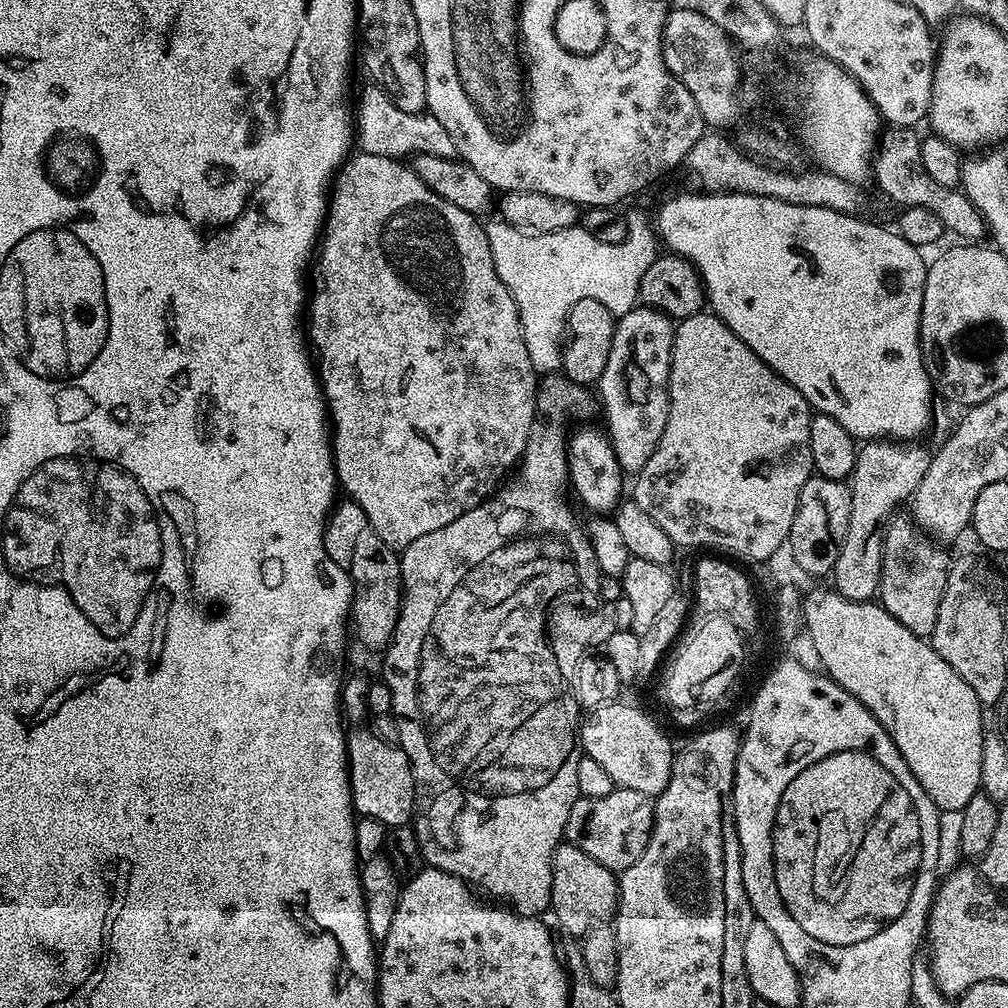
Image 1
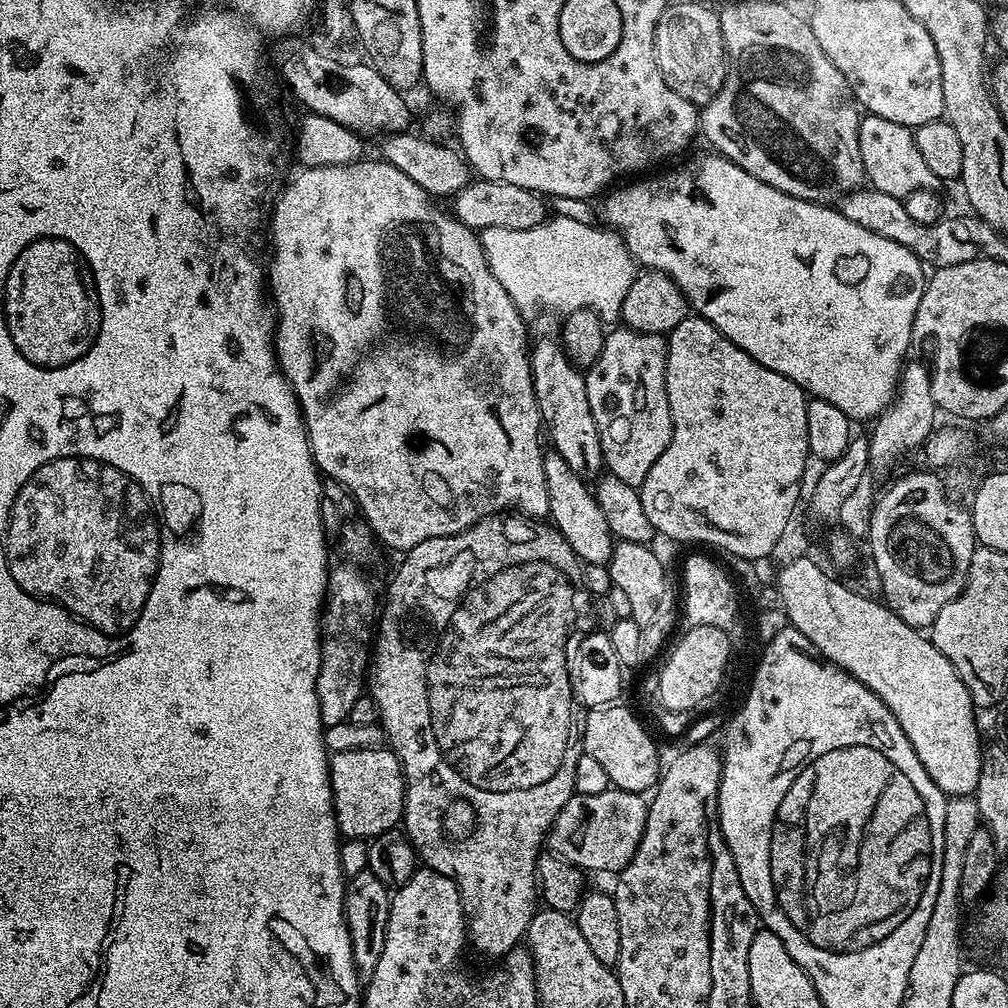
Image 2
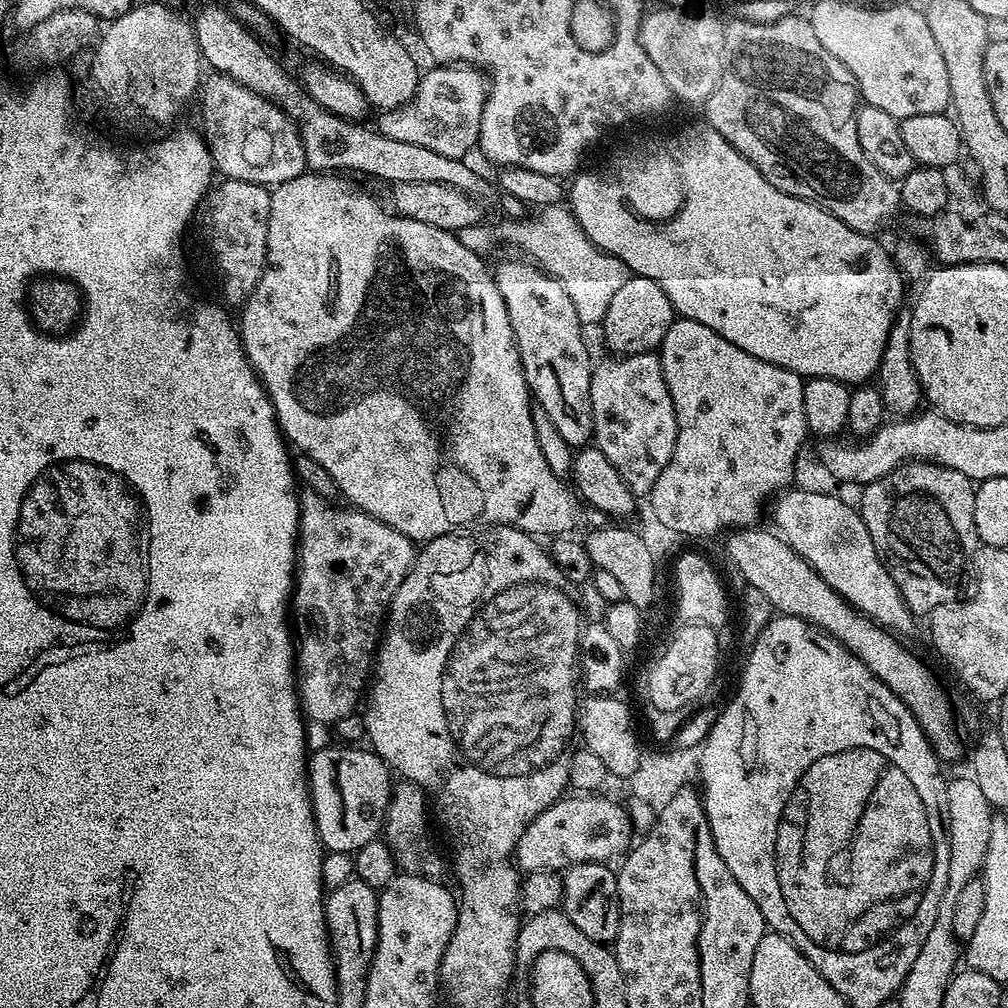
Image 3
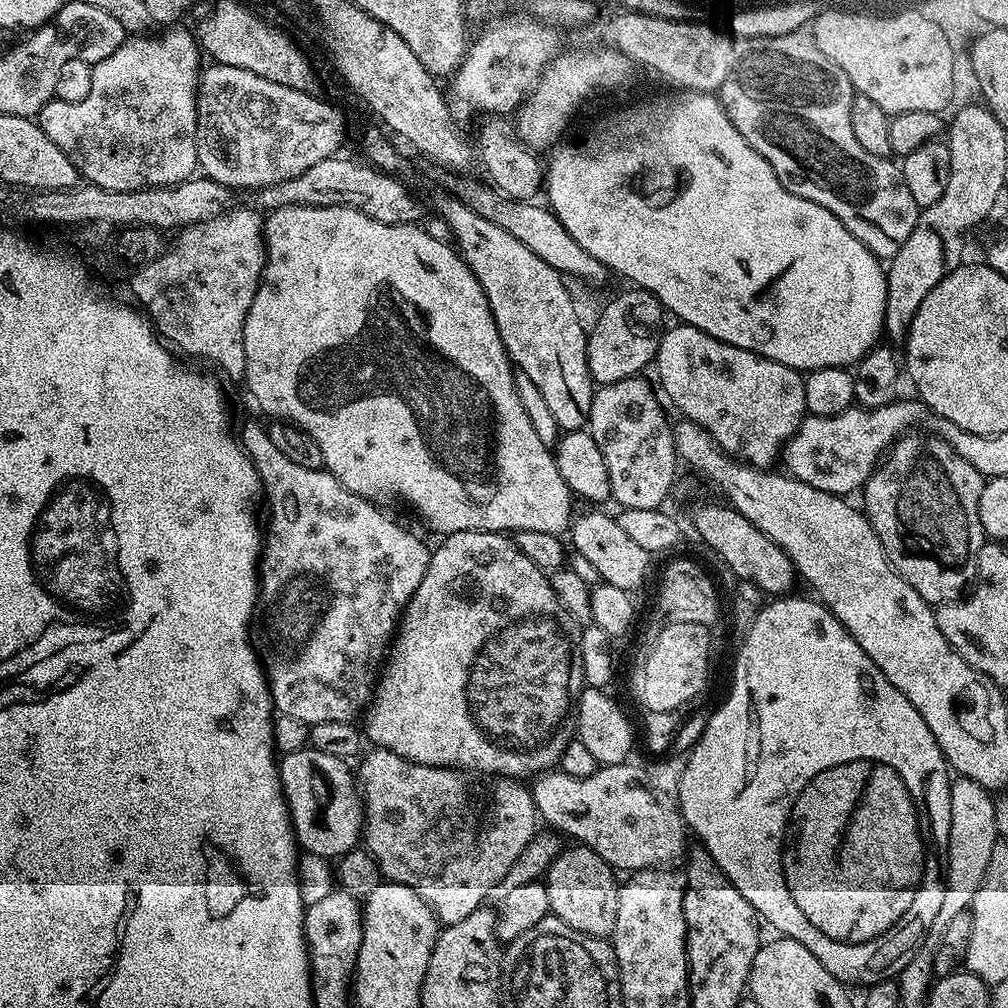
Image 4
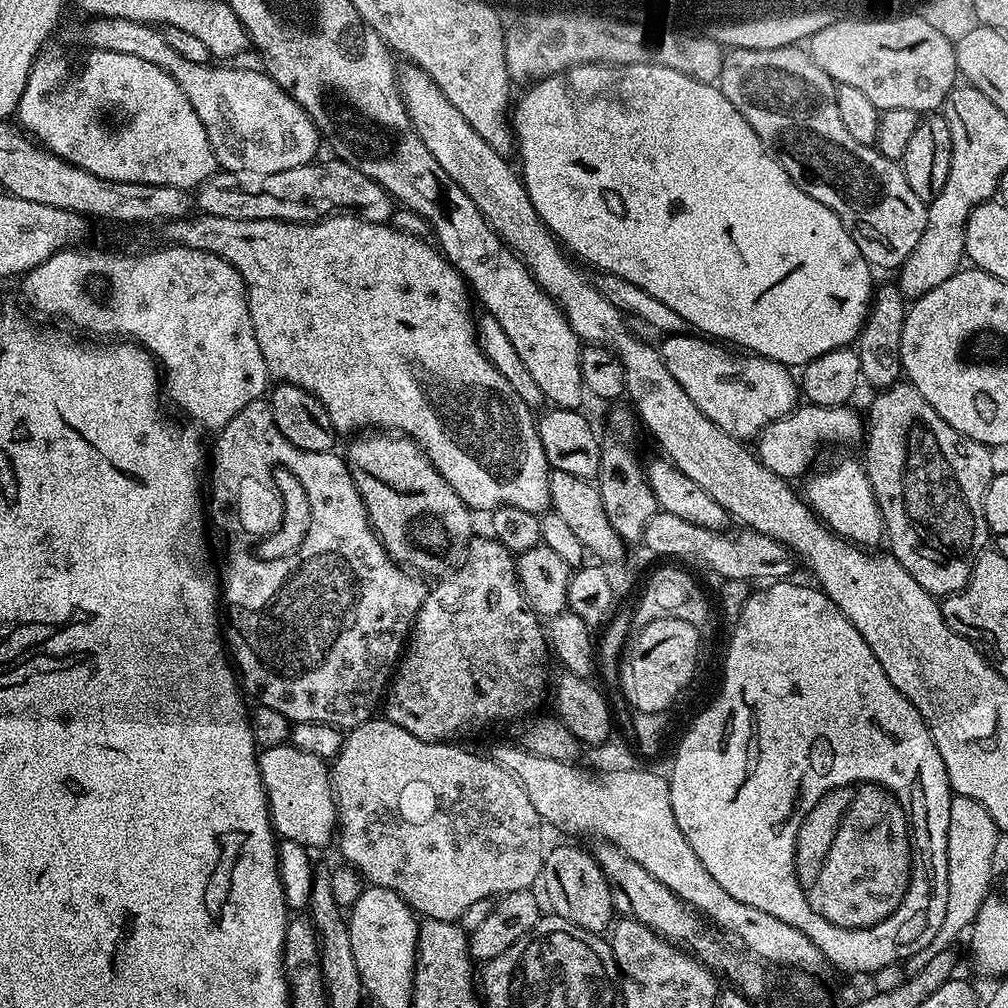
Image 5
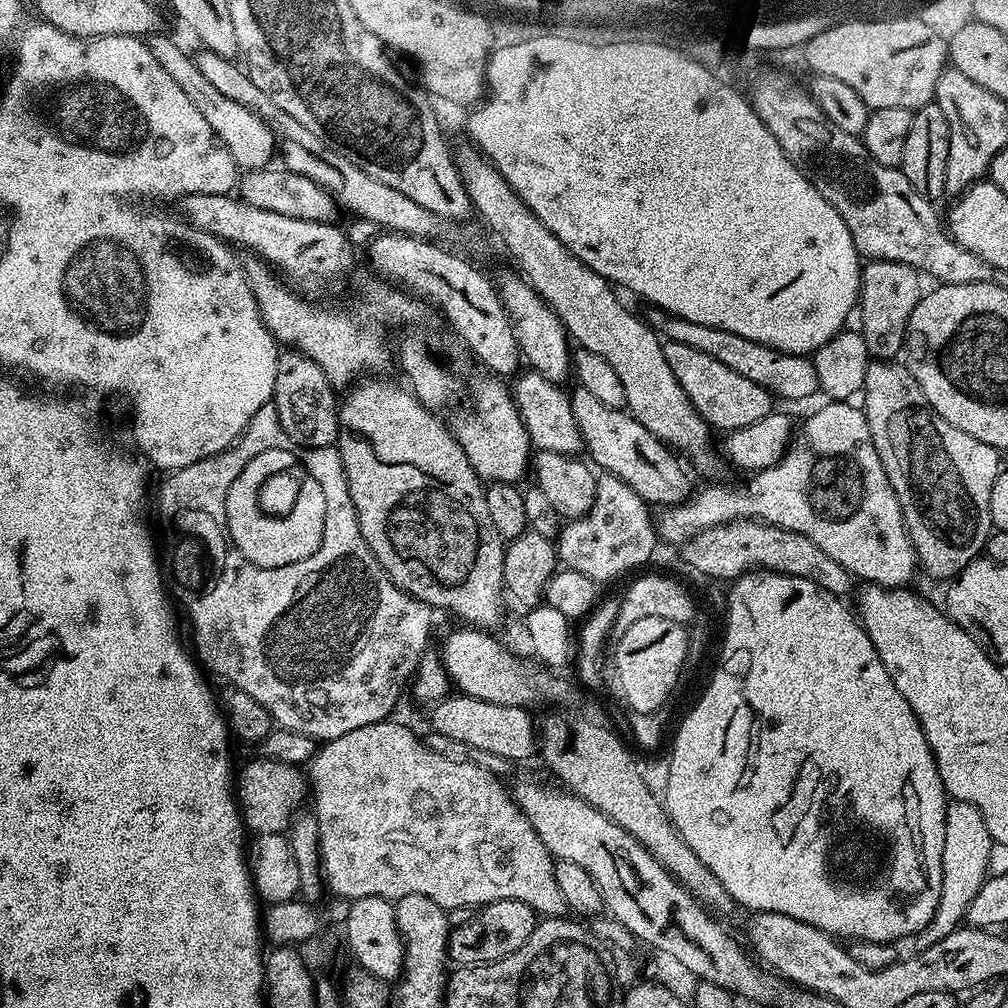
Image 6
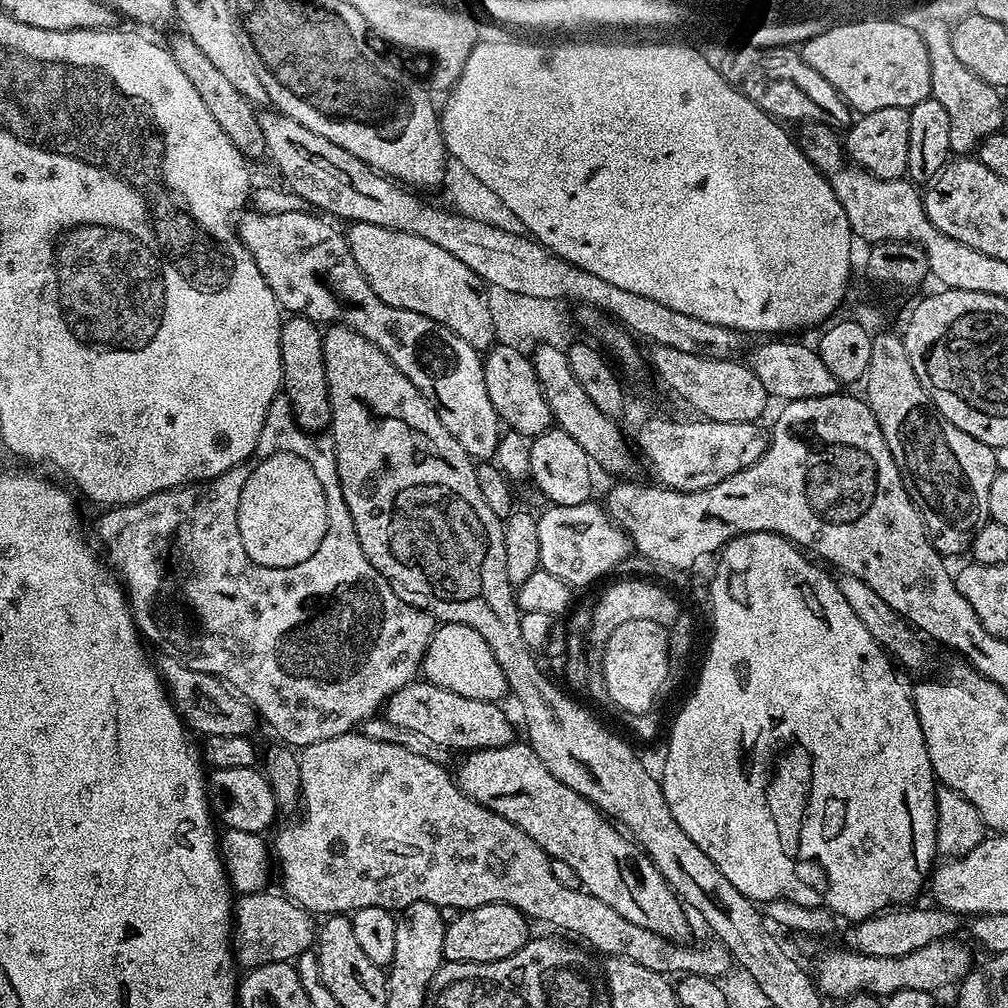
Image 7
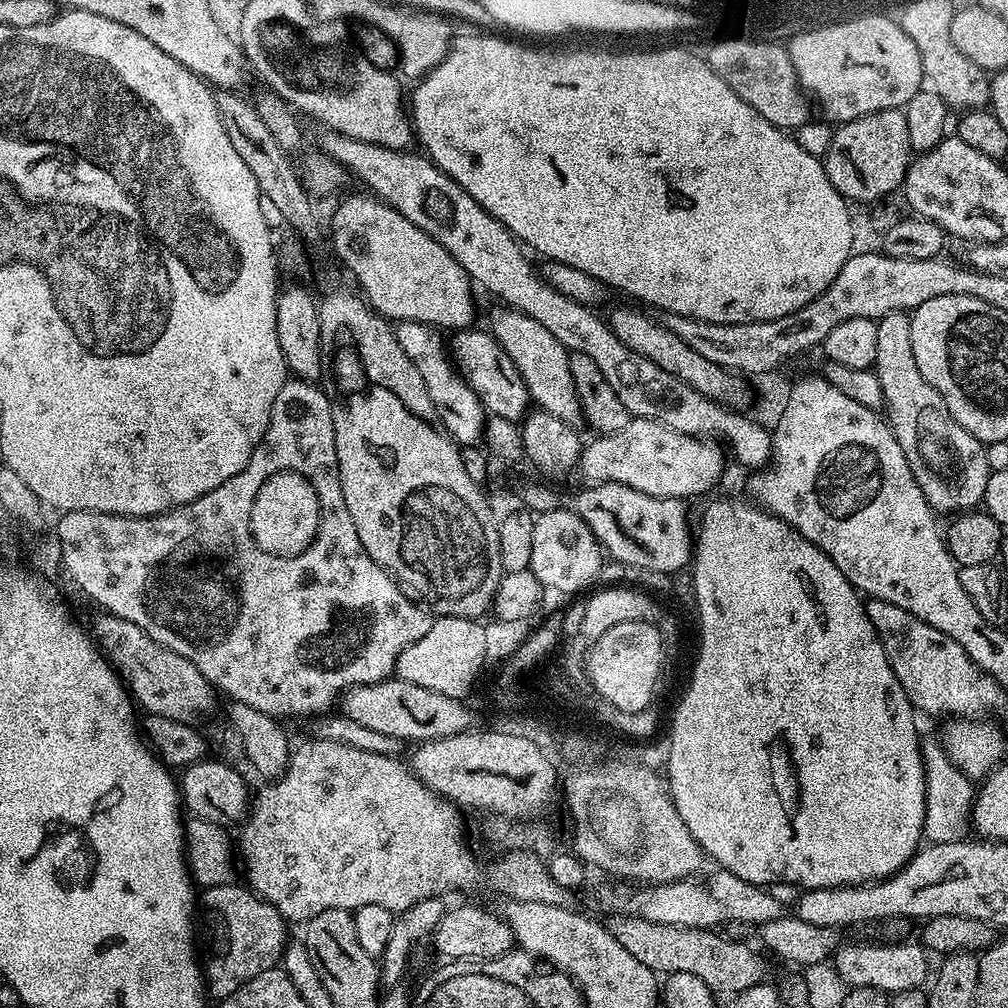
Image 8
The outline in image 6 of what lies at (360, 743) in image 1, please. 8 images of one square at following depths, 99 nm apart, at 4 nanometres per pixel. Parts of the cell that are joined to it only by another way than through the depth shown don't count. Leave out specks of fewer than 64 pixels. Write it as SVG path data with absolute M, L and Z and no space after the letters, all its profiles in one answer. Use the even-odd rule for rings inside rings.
M253 758L238 776L238 800L242 805L242 819L249 829L256 834L283 833L292 823L296 812L300 811L306 800L306 776L299 767L284 764L281 761Z

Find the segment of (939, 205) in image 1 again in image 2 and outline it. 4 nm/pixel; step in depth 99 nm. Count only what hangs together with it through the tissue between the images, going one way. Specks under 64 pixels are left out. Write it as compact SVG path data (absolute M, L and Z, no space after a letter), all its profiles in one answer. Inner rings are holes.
M871 114L865 115L858 126L858 154L862 154L867 183L882 190L882 194L903 200L914 194L914 190L933 190L937 187L935 174L926 167L926 161L916 149L915 131L906 126L898 126L898 122L889 122L886 118Z

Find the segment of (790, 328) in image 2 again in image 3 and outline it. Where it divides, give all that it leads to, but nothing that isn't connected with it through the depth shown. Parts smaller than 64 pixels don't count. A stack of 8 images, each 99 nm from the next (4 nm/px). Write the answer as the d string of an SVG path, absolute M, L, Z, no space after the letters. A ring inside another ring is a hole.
M707 123L692 124L689 128L680 128L669 136L644 136L633 144L616 152L601 168L581 170L571 177L572 189L567 189L566 204L572 217L580 223L580 228L598 245L603 252L608 252L626 265L629 273L650 278L662 286L666 298L670 298L673 309L683 319L702 322L702 326L710 326L714 334L722 334L726 342L734 342L738 350L746 350L746 354L754 354L754 358L762 358L762 362L770 362L782 366L799 376L811 378L834 378L849 386L860 386L877 375L882 350L886 346L886 338L896 321L896 313L901 311L904 300L905 277L896 266L895 259L876 241L875 235L859 232L846 222L842 222L832 212L811 204L808 200L800 200L797 196L778 190L758 169L750 163L734 146L722 138Z

